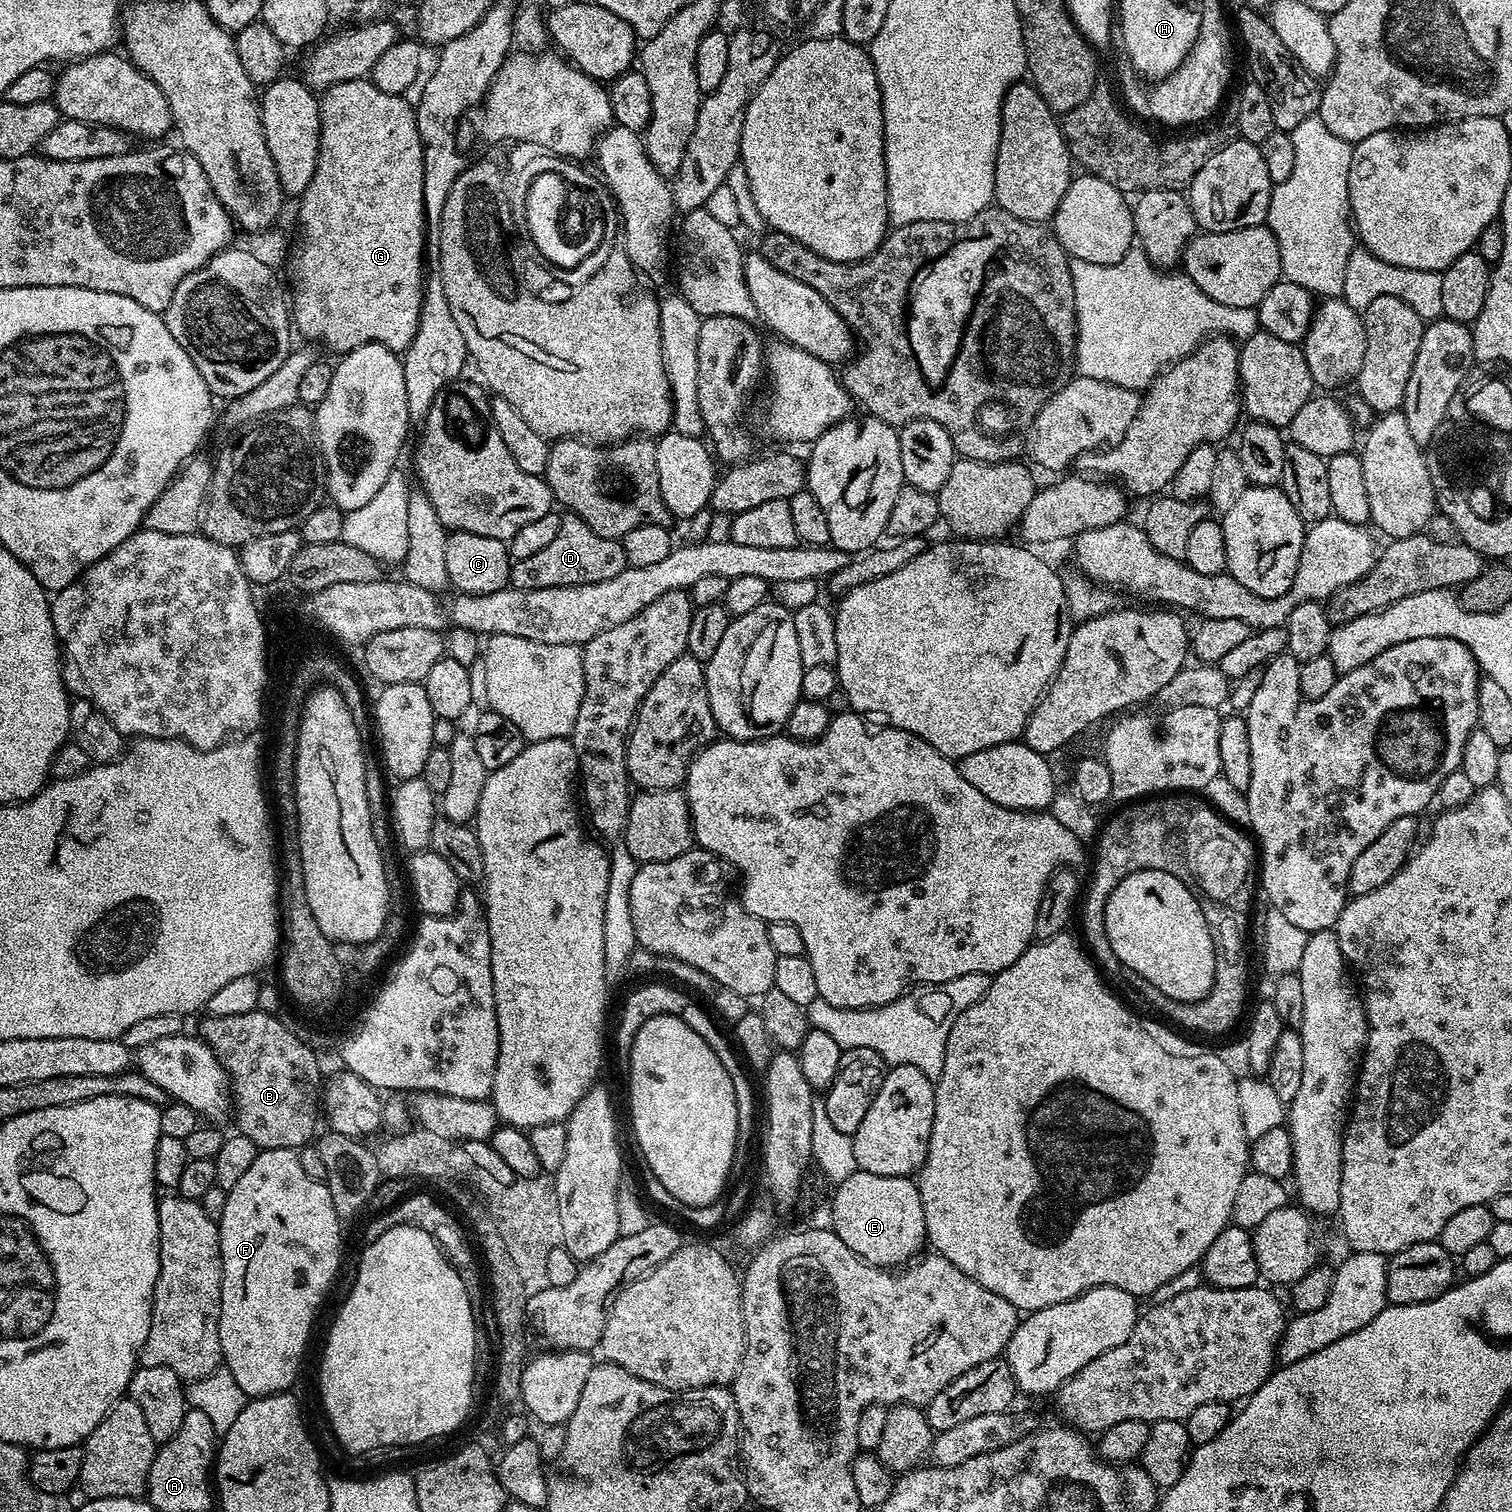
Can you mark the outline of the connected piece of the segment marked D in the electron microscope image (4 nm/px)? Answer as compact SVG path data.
M564 514L560 518L558 535L539 554L513 563L510 584L514 588L565 588L575 584L593 584L606 582L614 578L614 574L622 574L627 567L624 545L620 540L602 538L602 534L594 534L580 516Z

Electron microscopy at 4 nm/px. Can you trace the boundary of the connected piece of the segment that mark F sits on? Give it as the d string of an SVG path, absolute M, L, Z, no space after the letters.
M265 1148L254 1158L249 1172L227 1192L226 1210L222 1210L220 1226L220 1253L222 1254L222 1298L220 1299L220 1341L222 1342L223 1367L234 1374L234 1382L242 1386L245 1397L274 1396L284 1394L300 1376L300 1363L304 1360L304 1351L308 1348L308 1339L312 1336L312 1323L316 1320L316 1311L340 1268L340 1224L341 1216L334 1210L330 1190L323 1180L310 1178L302 1170L300 1154L294 1148Z

